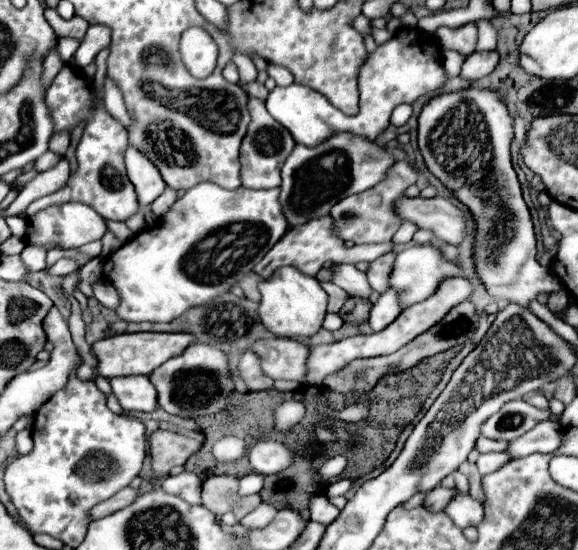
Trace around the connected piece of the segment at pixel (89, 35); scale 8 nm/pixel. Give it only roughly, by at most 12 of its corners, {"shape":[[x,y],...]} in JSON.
{"shape":[[90,26],[78,52],[76,64],[82,68],[110,44],[110,28]]}

